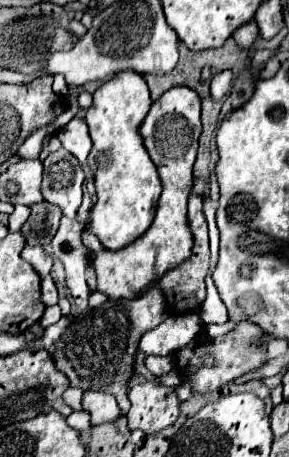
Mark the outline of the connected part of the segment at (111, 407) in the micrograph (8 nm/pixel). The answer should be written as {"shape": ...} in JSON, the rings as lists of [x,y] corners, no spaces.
{"shape":[[[85,391],[81,405],[83,405],[83,411],[89,413],[91,425],[111,423],[119,417],[119,407],[115,397],[103,391]]]}

